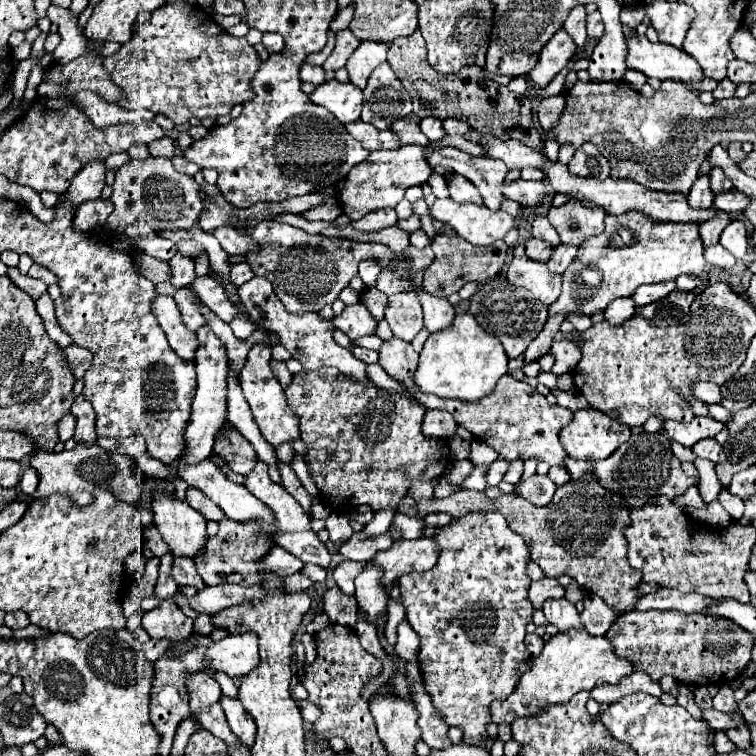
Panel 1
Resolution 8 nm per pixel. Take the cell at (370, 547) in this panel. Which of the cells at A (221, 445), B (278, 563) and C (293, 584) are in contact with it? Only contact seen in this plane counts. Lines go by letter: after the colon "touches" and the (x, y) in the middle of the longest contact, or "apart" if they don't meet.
A: apart
B: apart
C: apart

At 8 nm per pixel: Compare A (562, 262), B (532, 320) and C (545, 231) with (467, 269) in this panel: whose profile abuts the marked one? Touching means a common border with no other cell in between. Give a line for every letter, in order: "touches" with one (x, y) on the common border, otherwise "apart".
A: apart
B: touches (488, 280)
C: apart

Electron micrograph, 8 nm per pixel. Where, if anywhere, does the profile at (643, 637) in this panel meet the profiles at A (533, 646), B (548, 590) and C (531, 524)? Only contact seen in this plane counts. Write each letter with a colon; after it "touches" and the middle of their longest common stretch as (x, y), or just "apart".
A: apart
B: apart
C: touches (626, 612)

